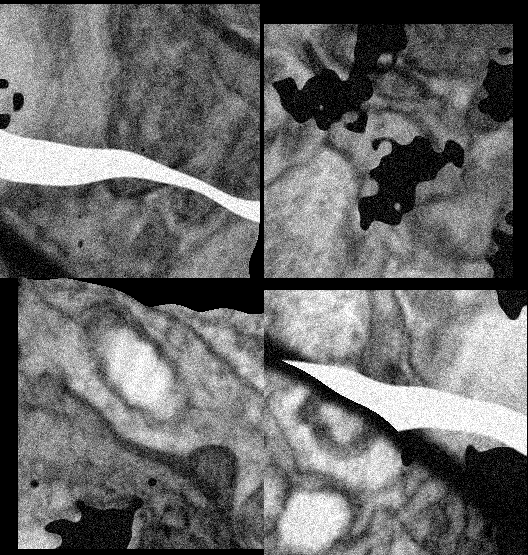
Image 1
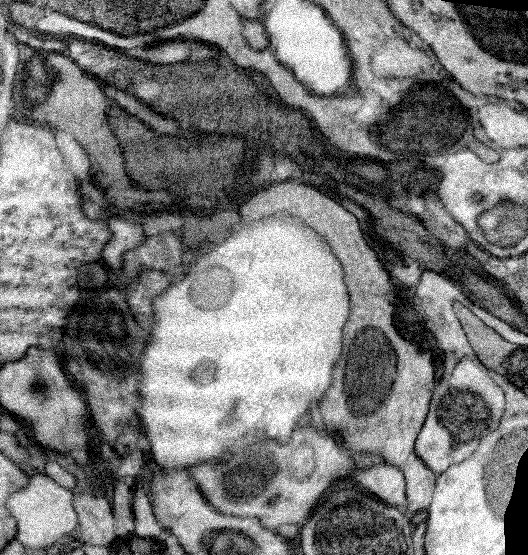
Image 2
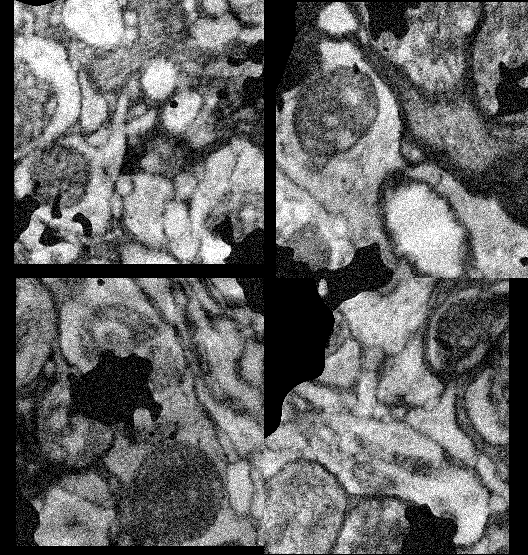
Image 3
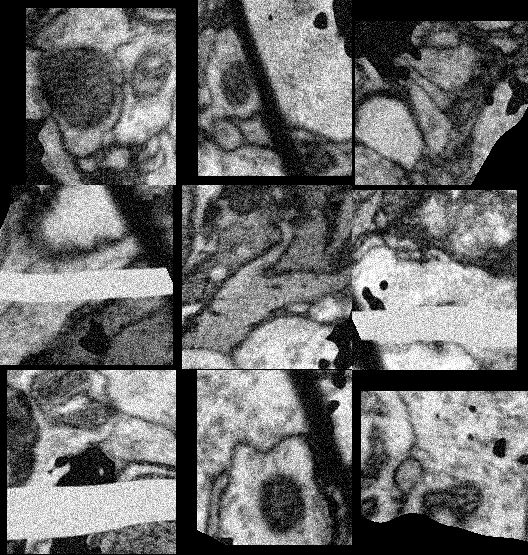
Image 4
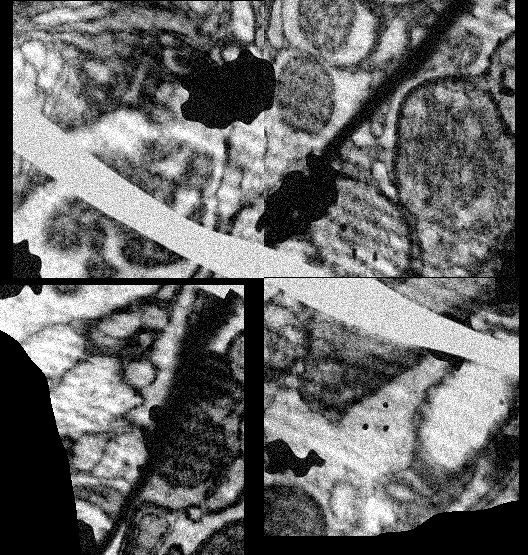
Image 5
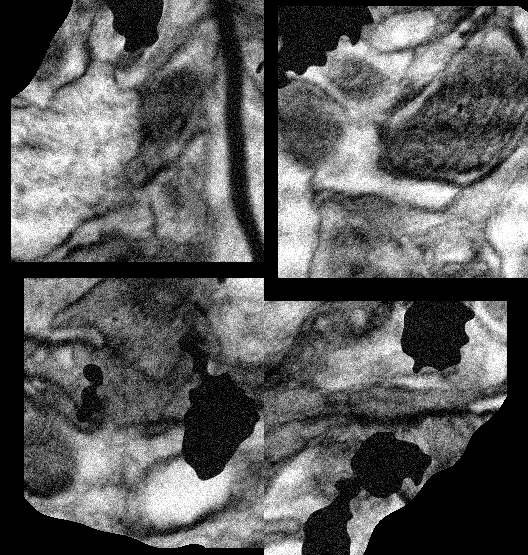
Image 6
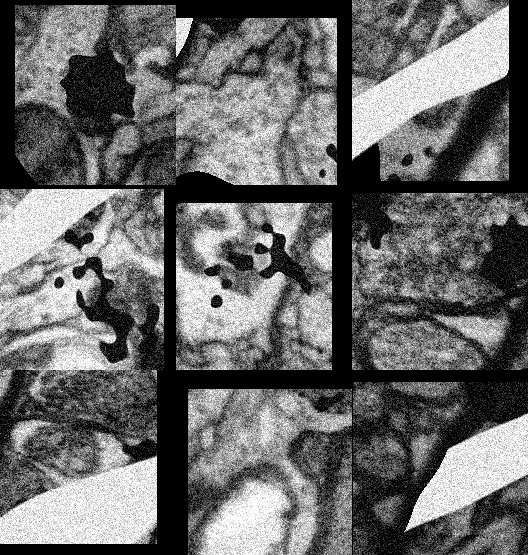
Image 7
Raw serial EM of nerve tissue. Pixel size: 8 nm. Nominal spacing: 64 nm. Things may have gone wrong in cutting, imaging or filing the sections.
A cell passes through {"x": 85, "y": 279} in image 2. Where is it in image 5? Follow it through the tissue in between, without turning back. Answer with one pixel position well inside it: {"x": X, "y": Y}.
{"x": 141, "y": 373}

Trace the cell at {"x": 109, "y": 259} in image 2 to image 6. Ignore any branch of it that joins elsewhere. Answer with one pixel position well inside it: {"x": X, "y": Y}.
{"x": 136, "y": 217}

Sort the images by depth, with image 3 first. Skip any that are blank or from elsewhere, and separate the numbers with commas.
3, 5, 7, 1, 4, 6, 2

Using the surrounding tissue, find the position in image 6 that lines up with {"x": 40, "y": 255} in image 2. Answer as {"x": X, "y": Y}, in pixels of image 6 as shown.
{"x": 81, "y": 167}

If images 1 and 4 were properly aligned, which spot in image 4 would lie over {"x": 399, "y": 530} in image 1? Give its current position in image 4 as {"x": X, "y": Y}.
{"x": 405, "y": 60}

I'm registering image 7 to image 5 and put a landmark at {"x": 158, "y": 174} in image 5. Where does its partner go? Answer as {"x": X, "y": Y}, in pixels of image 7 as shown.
{"x": 233, "y": 209}

